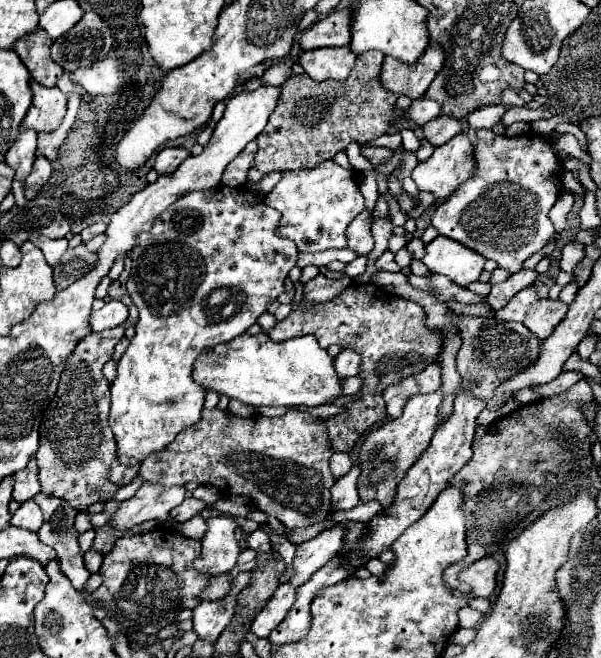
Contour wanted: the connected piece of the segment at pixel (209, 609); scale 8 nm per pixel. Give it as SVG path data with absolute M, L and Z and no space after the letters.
M225 596L215 602L203 602L197 608L193 608L193 630L199 634L199 638L205 640L217 640L221 632L227 628L227 624L233 620L233 608L235 598Z

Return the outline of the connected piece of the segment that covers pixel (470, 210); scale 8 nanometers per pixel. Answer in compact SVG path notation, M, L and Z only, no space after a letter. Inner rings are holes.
M527 134L519 138L507 138L507 136L495 136L491 142L477 140L475 142L475 160L477 170L471 180L467 180L455 194L451 194L445 202L441 202L435 208L435 214L431 218L431 226L435 230L471 250L477 254L491 258L499 264L499 268L505 268L509 272L519 272L521 264L545 248L549 240L555 238L555 226L547 218L547 212L553 208L553 204L559 198L559 182L561 182L561 160L551 150L551 146L543 140L539 134ZM485 208L495 208L493 214L485 220Z

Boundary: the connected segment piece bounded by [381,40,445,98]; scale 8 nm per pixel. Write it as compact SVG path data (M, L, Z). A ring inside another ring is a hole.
M429 42L429 48L415 64L403 64L401 60L393 60L385 56L381 70L381 84L389 92L405 94L409 98L423 98L435 76L443 70L443 46Z

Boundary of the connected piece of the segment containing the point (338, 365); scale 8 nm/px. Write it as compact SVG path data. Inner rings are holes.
M343 350L337 358L335 358L335 370L341 378L349 378L349 376L357 376L359 374L359 366L361 366L361 358L355 350Z

